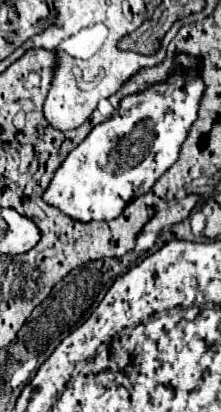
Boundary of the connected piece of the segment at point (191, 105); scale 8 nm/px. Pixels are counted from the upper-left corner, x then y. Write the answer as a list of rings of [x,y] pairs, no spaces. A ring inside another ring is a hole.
[[[177,55],[177,63],[185,69],[183,73],[173,75],[167,83],[141,95],[125,97],[119,105],[119,113],[99,123],[83,143],[67,155],[43,193],[47,205],[57,207],[81,223],[115,219],[133,197],[145,195],[177,161],[187,131],[197,119],[199,99],[205,89],[193,71],[195,59]]]

